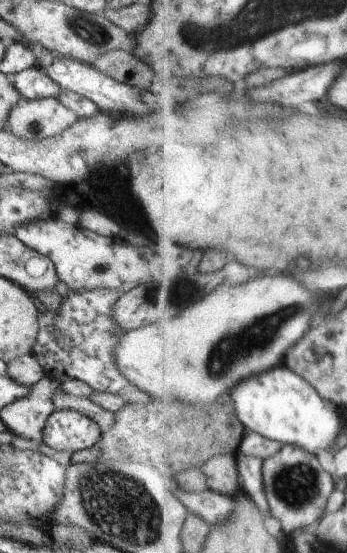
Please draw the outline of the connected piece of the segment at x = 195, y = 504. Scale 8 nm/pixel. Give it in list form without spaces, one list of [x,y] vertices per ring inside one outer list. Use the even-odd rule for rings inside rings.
[[[179,491],[179,497],[183,499],[183,503],[187,503],[187,507],[191,507],[193,514],[201,515],[203,519],[207,519],[209,525],[217,525],[223,523],[231,513],[234,513],[233,503],[229,501],[229,497],[217,491],[203,491],[203,493],[187,493],[187,491]]]

